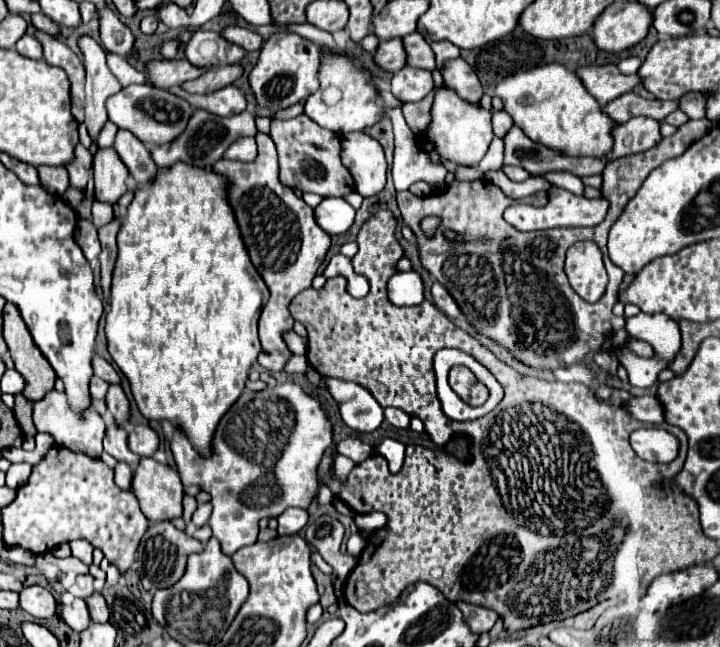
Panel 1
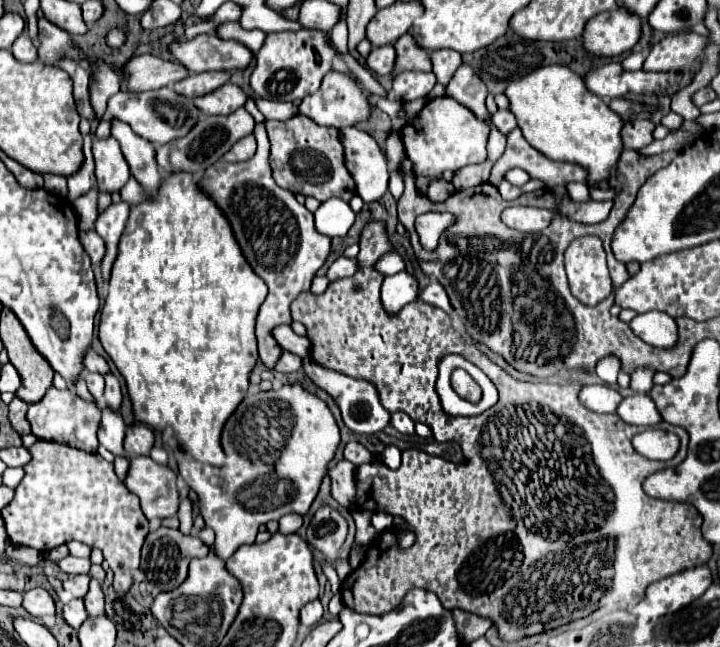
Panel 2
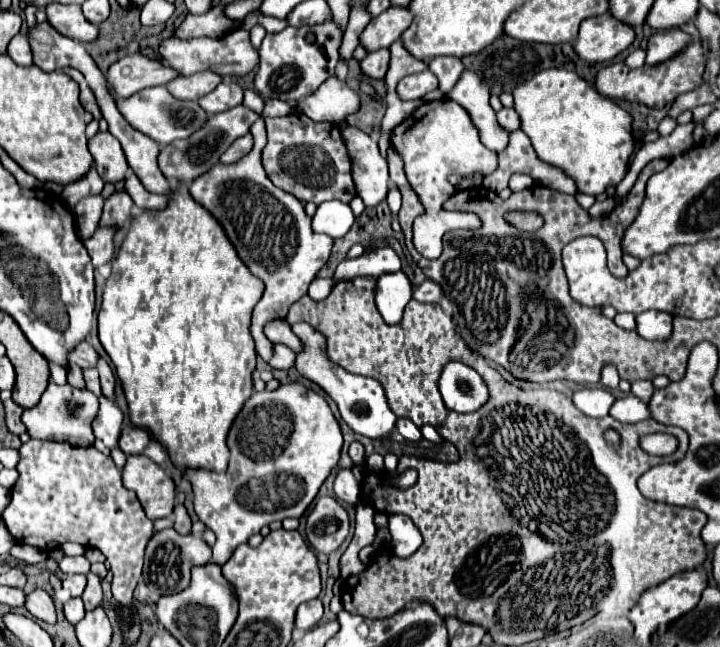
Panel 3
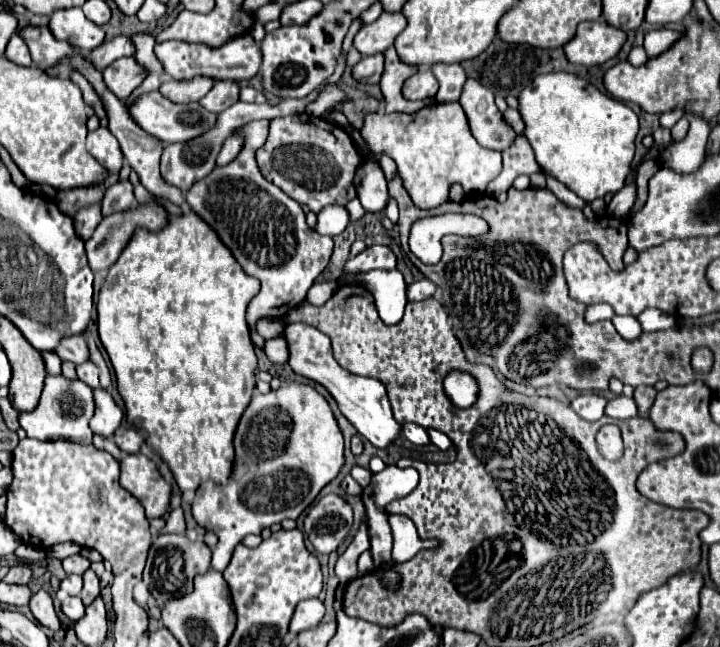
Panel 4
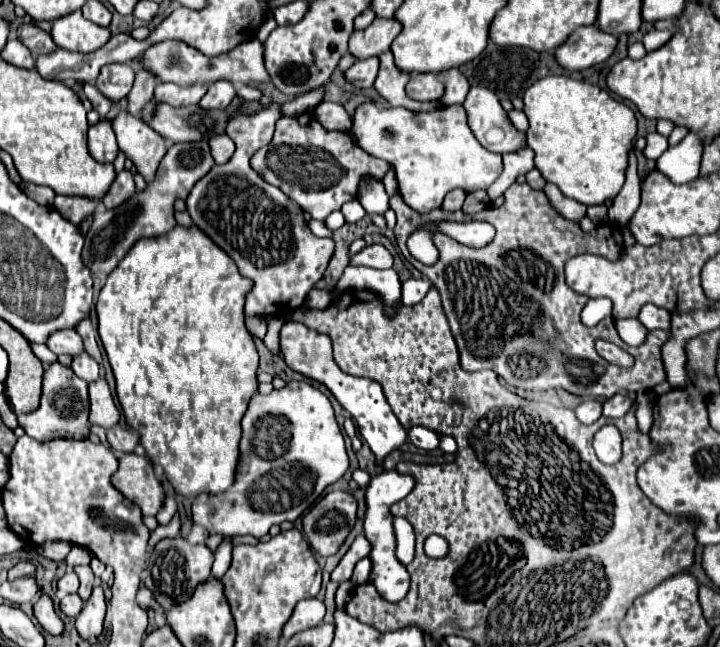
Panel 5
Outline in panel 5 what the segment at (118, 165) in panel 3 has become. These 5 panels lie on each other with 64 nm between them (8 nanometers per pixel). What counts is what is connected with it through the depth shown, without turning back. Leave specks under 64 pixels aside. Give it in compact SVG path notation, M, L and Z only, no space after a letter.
M100 120L96 126L90 126L88 130L88 152L94 160L102 164L112 164L118 156L118 144L112 134L112 124L106 120Z

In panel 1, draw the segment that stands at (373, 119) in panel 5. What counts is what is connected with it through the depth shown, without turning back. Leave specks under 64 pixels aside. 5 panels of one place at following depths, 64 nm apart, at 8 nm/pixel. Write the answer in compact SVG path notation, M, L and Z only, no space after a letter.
M442 84L440 88L434 90L434 106L432 106L432 124L426 132L426 138L430 144L434 144L434 152L430 154L430 158L434 162L440 162L438 156L446 158L448 162L454 164L464 164L464 166L474 166L478 164L494 134L492 134L492 112L482 108L480 104L472 104L462 100L452 88L448 88L446 84Z

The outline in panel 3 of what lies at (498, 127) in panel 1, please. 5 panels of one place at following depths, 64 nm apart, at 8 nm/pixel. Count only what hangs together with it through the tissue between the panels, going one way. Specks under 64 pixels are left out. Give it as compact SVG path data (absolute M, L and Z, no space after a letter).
M502 108L500 112L496 112L496 118L498 118L498 124L500 124L504 130L508 130L508 132L520 128L518 114L516 114L512 108Z

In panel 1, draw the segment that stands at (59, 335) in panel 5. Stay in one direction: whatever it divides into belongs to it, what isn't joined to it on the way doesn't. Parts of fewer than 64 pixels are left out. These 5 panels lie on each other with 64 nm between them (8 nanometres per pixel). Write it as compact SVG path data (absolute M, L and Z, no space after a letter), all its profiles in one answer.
M100 356L94 358L94 374L100 376L102 380L106 380L108 384L120 384L120 376L116 374L116 370Z

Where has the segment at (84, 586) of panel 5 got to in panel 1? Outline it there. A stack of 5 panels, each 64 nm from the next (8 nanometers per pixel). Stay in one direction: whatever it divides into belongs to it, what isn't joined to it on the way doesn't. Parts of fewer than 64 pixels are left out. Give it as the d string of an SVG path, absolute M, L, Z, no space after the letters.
M94 592L88 600L86 600L86 604L88 604L88 610L90 610L90 616L92 616L92 620L94 622L108 622L108 606L106 606L106 602L104 602L104 598L98 594L98 592Z

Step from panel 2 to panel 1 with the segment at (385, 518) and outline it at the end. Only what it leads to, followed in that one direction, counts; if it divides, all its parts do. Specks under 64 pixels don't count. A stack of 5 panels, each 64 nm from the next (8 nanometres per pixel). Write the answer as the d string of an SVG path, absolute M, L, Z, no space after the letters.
M370 512L370 514L356 514L356 516L354 516L354 522L356 522L358 530L372 532L372 530L378 530L380 526L384 526L384 514L380 514L380 512Z

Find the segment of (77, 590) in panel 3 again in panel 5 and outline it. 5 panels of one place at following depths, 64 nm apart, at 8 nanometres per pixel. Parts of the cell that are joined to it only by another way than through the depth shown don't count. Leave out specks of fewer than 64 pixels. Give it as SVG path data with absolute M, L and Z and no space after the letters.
M66 572L60 580L58 580L58 590L66 592L66 594L74 594L78 590L78 576L76 572Z

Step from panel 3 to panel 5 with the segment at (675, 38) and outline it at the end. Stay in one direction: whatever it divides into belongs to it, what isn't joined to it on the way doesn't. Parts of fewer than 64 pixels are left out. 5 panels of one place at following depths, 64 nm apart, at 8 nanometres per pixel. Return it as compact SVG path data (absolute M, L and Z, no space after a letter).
M650 30L646 36L644 36L644 48L648 50L648 52L652 52L652 50L658 50L658 48L662 48L668 40L672 38L672 32L670 30Z

